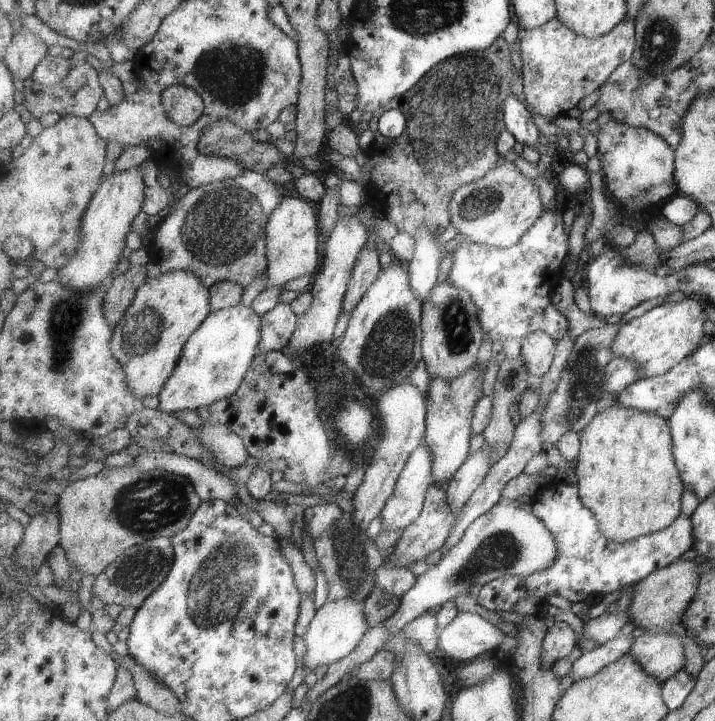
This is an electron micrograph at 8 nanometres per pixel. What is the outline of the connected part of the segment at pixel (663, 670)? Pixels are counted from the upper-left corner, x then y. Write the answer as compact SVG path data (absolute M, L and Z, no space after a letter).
M642 632L634 640L633 646L627 655L631 655L643 667L643 670L647 671L647 674L656 676L662 683L667 678L671 678L673 674L677 674L681 668L686 668L684 641L678 635Z

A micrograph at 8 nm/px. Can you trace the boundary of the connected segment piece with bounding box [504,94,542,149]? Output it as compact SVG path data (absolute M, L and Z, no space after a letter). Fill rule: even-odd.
M511 94L506 99L504 108L506 128L518 142L533 149L541 144L542 134L533 122L531 111L517 96Z

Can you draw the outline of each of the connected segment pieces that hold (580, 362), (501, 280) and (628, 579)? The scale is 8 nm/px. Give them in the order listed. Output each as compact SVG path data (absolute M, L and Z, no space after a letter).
M605 323L598 329L591 329L590 331L584 332L575 341L573 352L569 357L567 366L564 368L559 386L550 396L550 399L546 400L546 405L542 406L542 441L544 444L544 452L549 450L549 448L553 448L553 446L557 448L557 444L561 442L563 436L568 432L581 432L581 430L584 430L595 416L599 414L597 412L597 402L603 398L604 390L602 386L606 379L605 368L614 359L614 356L612 355L612 344L614 343L615 337L618 335L621 326L622 324Z
M575 162L560 174L556 188L564 195L563 202L556 201L551 209L547 209L541 218L529 228L523 238L511 248L500 249L479 243L465 241L452 251L452 266L447 280L458 289L471 293L475 306L478 308L478 319L484 332L484 340L489 343L505 342L505 338L525 338L535 331L550 334L559 344L568 333L569 322L552 299L553 290L559 284L560 276L564 273L564 264L570 254L570 232L565 228L565 205L568 199L584 192L589 185L589 171Z
M561 481L557 486L547 486L547 488L541 490L541 500L539 500L539 494L537 494L531 503L535 514L545 521L549 530L555 535L559 549L558 561L550 569L536 572L524 579L507 575L487 583L481 588L482 591L480 592L479 598L477 598L477 602L483 608L491 610L491 612L513 612L515 606L519 604L519 598L547 601L549 598L559 595L571 603L573 602L573 604L575 602L586 602L589 597L597 596L597 594L611 594L615 590L621 590L627 584L634 586L655 571L677 561L677 558L681 558L687 550L694 548L694 525L692 524L691 516L687 517L683 514L669 528L658 533L640 536L638 539L630 540L627 543L618 543L617 541L609 540L600 531L598 517L595 516L595 513L591 509L588 509L583 504L578 483L565 484Z

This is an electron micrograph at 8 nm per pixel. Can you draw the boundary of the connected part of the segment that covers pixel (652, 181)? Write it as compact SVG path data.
M611 119L601 126L598 143L597 157L602 162L606 188L620 202L619 208L638 212L649 208L652 202L666 203L679 194L675 180L676 151L662 136L645 127L630 127Z

